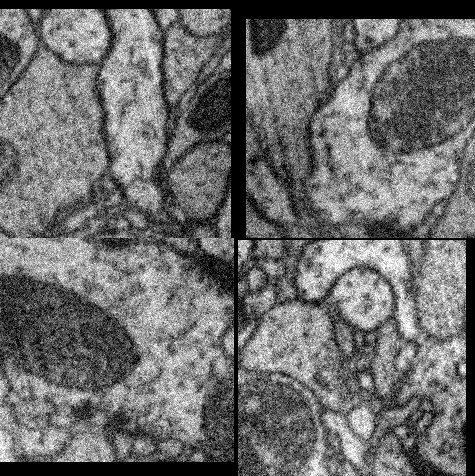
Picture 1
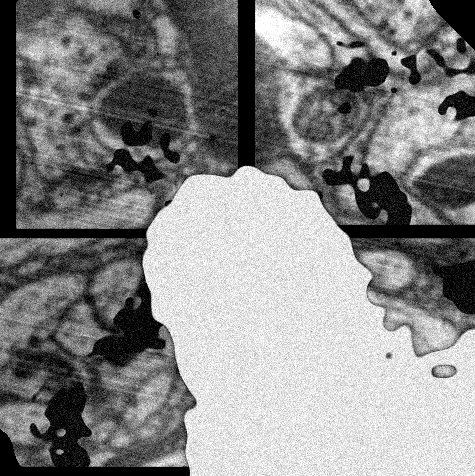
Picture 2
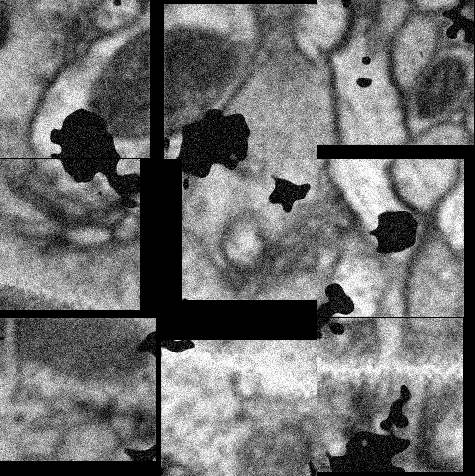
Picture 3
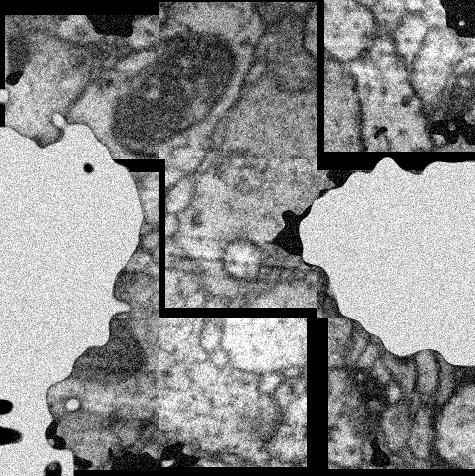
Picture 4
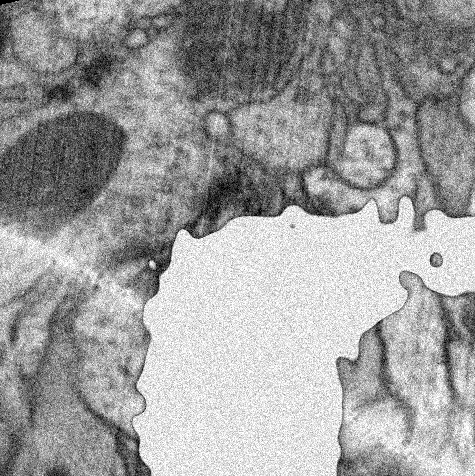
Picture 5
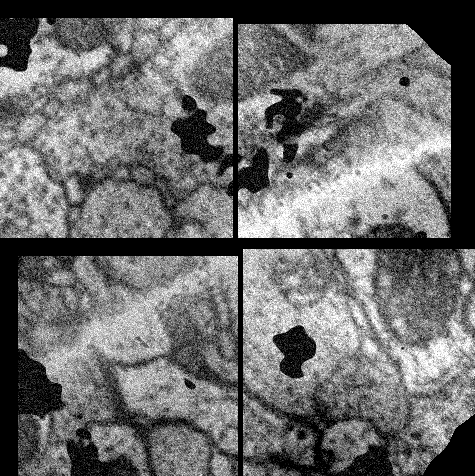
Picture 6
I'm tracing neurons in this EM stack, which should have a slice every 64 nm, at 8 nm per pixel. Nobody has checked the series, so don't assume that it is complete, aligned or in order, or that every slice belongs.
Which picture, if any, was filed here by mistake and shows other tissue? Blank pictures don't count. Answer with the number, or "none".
2

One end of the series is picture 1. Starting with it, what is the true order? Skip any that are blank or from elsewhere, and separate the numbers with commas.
1, 5, 3, 4, 6

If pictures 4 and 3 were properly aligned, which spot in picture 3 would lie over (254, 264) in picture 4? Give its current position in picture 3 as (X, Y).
(258, 254)

